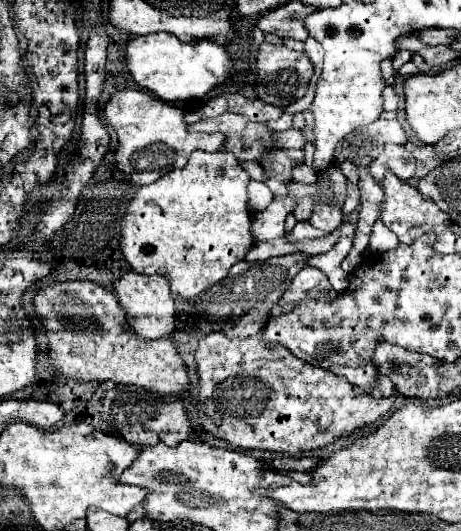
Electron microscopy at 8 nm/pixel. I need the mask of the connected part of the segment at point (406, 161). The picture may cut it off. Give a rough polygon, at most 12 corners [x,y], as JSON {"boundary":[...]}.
{"boundary":[[389,144],[369,168],[377,182],[386,171],[415,175],[416,161],[404,146]]}

